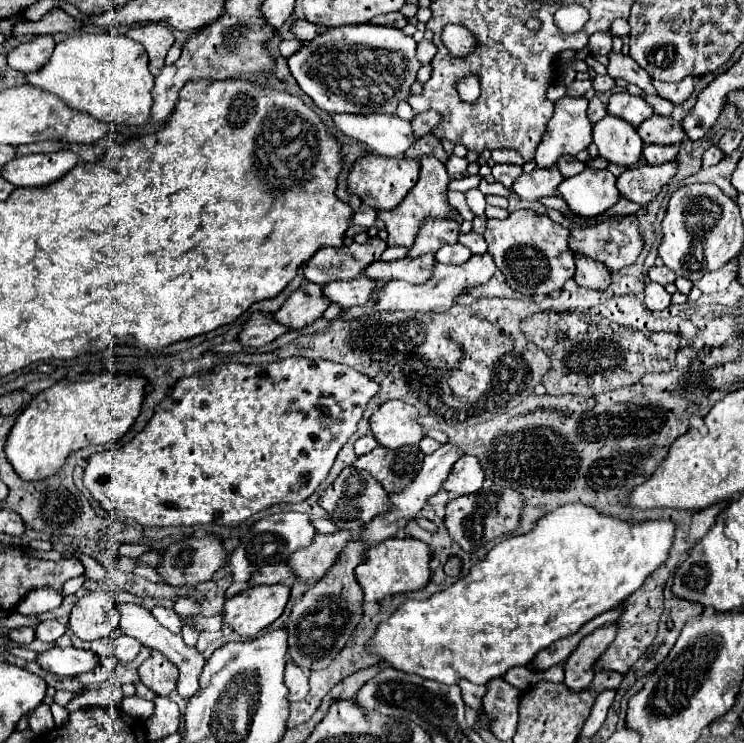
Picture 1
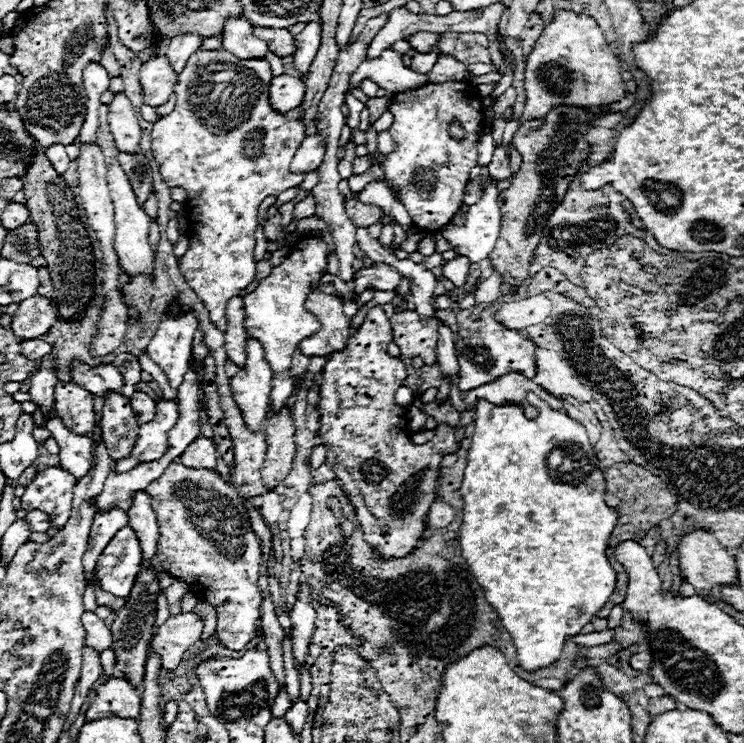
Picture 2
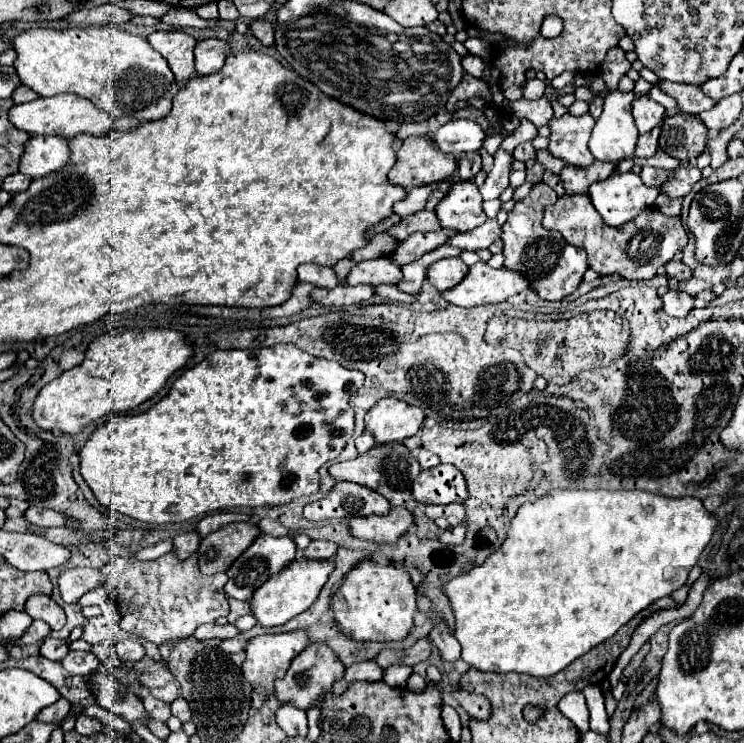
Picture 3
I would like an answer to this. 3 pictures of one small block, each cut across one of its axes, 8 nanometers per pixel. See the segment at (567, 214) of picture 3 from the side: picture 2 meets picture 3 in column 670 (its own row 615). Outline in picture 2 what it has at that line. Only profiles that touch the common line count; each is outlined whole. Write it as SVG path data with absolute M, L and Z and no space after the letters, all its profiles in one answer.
M178 460L170 462L164 474L148 484L146 492L152 498L152 508L158 516L160 538L156 550L156 564L174 578L182 578L200 600L206 600L216 606L218 614L218 640L230 650L244 650L250 638L256 632L256 620L260 618L262 594L258 590L260 574L260 540L250 528L248 512L236 488L224 482L214 470L206 468L188 468Z

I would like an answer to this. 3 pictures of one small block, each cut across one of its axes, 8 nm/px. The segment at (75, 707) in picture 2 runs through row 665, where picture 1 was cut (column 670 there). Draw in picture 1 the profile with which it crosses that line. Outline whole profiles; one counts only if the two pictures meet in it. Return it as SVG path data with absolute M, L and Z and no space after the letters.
M688 76L688 78L680 80L680 82L672 82L672 84L654 80L654 88L658 90L658 94L662 98L674 102L674 104L686 102L692 96L692 92L694 92L694 84L696 84L696 78L694 76Z

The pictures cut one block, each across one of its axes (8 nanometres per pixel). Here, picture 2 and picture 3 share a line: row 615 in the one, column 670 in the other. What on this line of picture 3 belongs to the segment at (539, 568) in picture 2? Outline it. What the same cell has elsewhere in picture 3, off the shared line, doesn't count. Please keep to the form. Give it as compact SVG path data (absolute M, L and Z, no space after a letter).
M550 490L546 496L538 498L536 502L522 504L516 516L512 518L510 530L502 546L494 554L490 554L484 564L472 568L470 572L462 576L456 576L454 580L450 580L444 586L444 592L450 598L450 604L456 616L454 636L462 644L462 660L478 670L518 672L518 674L526 674L534 678L554 676L556 672L566 668L570 662L590 652L594 646L612 638L640 610L648 608L650 604L654 604L660 598L672 596L674 590L682 588L688 580L688 572L698 562L702 550L708 546L716 528L718 528L718 516L708 512L702 500L692 498L692 496L666 498L666 496L650 494L646 490Z

